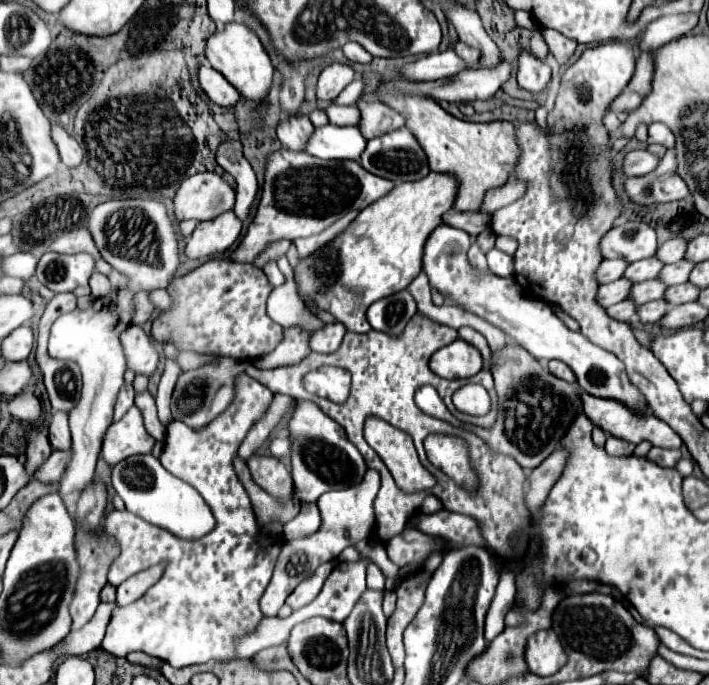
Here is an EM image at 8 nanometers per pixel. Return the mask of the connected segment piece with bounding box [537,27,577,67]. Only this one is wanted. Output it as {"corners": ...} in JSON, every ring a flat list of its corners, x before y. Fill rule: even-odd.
{"corners":[[537,27,537,29,541,31,541,35,543,35,543,39,545,39,547,47,549,47,549,53,557,59,557,63,559,63,561,67,563,67,563,65,567,65,567,63,569,63,569,59,571,59,571,55,575,53,577,43,575,43,573,39,563,37,559,31,545,29,545,27]]}

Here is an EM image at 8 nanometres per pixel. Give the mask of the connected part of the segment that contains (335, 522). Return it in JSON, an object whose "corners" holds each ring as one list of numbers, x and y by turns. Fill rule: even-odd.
{"corners":[[367,471,365,479,359,485,351,485,349,489,332,490,325,493,325,501,317,501,322,523,319,531,313,533,307,539,297,541,285,541,279,561,275,565,273,579,269,587,265,589,261,597,261,611,265,617,275,617,279,609,283,607,285,599,293,593,293,589,301,583,301,579,309,577,311,571,315,571,321,563,335,559,345,547,355,545,361,539,367,539,371,535,371,529,375,525,375,509,373,501,377,497,377,491,381,487,381,477,377,471]]}

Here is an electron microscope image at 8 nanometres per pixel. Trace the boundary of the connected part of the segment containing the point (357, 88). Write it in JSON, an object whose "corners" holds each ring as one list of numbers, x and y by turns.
{"corners":[[355,79,353,83,349,83,349,85,343,89,343,93,335,99,335,103,339,103,339,105,355,105,357,99,361,97,361,89,363,89,361,79]]}

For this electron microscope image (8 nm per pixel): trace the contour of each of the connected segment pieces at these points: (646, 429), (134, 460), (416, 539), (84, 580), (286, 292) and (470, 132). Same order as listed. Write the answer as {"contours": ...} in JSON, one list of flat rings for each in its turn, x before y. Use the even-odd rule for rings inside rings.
{"contours":[[[587,391,581,393,581,399,583,399,583,409,585,409,585,415,597,425,601,427,603,431,609,431,613,437,619,437,619,439,625,439,625,441,631,441,631,443,641,443,641,441,651,441,653,446,661,448,680,448,683,445,681,437,667,425,663,423,661,419,657,419,655,415,649,415,649,413,635,413,633,409,629,409,627,405,623,405,621,401,615,401,615,399,603,399,603,397,595,397,595,395,589,395]],[[133,455,123,459,121,463,117,463,113,467,113,487,117,491,117,495,125,501,125,507,139,515,141,519,145,519,147,523,153,523,161,529,171,531,173,535,181,537,181,539,199,539,203,535,207,535,213,527,215,527,215,519,209,511,209,505,205,503,205,499,197,493,197,489,193,489,189,483,173,477,161,463,159,459,155,459,153,455]],[[407,527,405,531,401,531,401,533,397,533,395,537,389,539,385,543,385,549,387,549,389,559,397,567,403,567,407,563,423,563,423,559,431,551,435,551,435,549,443,551,445,543,441,539,435,539,431,535,425,535,417,529]],[[97,531,95,535,87,535,87,533,77,533,75,537,75,549,77,549,77,559,81,565,81,579,77,583,77,591,71,603,71,617,73,617,73,629,81,629,85,623,91,621,91,617,97,611,97,605,101,603,99,593,107,583,107,567,111,563,111,559,117,555,117,543,113,539,107,539,105,535,101,535,101,531]],[[283,257,283,259,279,259,277,265,285,275,285,283,271,291,269,301,267,301,267,315,281,327,301,325,311,331,323,329,325,323,321,319,313,319,313,315,303,307,303,299,297,293,297,285,293,279,293,269,291,269,289,261]],[[387,93,381,97,391,109,397,109,405,117,405,127,413,131,415,139,421,143,429,169,435,173,449,173,459,181,457,197,453,203,455,211,477,211,483,195,491,187,501,187,509,181,509,175,517,163,517,143,515,127,509,121,491,121,491,123,469,123,461,121,439,107,437,101,423,95,393,95]]]}

